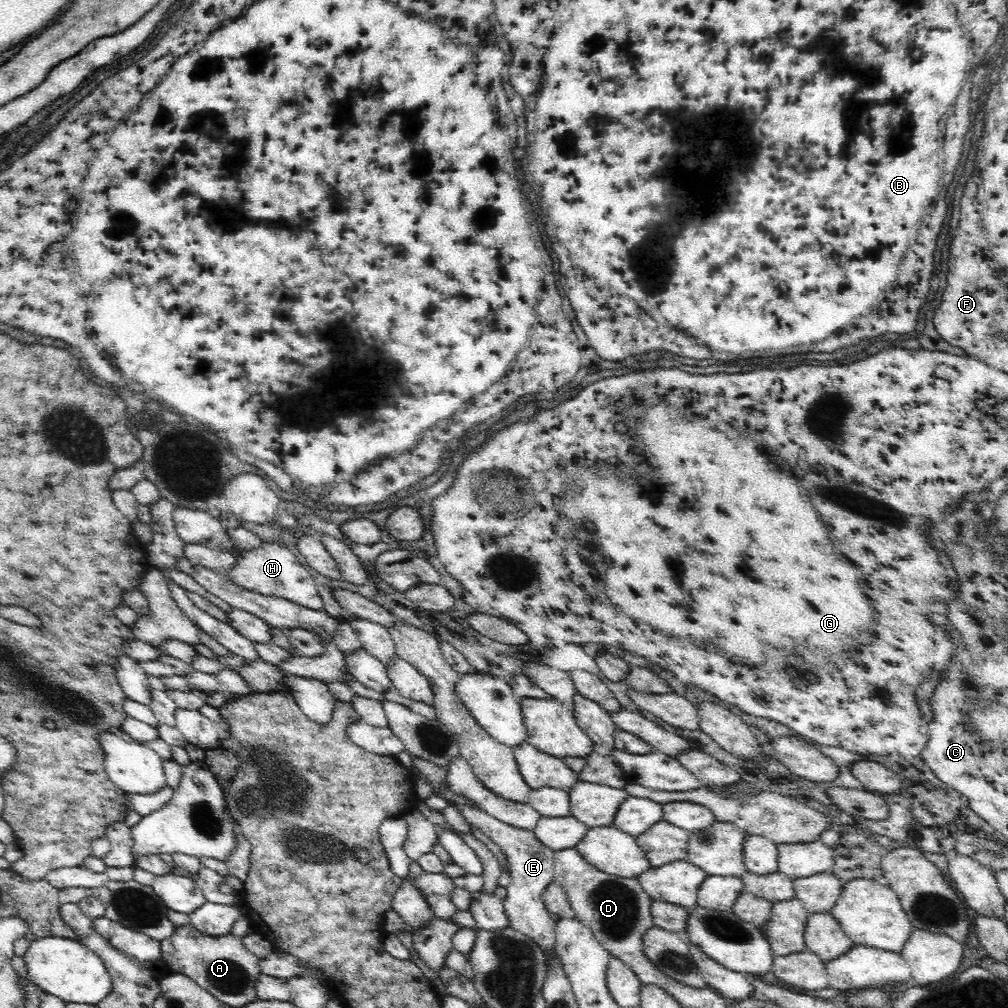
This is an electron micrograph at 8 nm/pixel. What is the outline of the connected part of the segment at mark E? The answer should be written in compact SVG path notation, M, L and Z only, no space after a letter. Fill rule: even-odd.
M460 806L462 816L467 822L473 822L483 830L506 855L511 881L506 887L507 895L503 898L503 905L511 928L525 934L534 943L542 946L548 956L555 949L555 926L542 898L542 891L555 880L554 859L555 851L542 844L533 830L526 830L516 826L510 826L482 809Z

